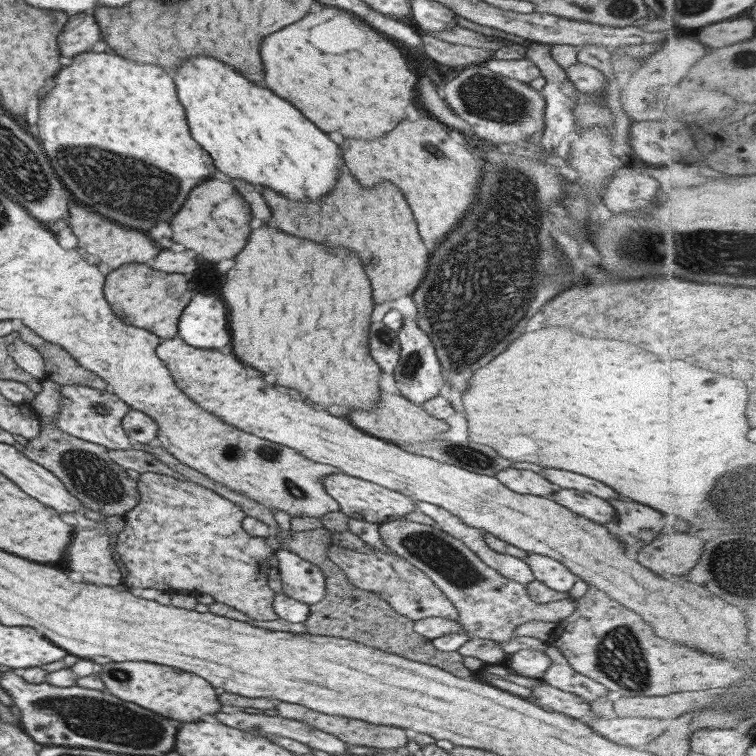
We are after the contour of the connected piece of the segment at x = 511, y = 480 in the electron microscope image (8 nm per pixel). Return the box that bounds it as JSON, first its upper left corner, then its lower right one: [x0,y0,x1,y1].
[495,467,560,497]

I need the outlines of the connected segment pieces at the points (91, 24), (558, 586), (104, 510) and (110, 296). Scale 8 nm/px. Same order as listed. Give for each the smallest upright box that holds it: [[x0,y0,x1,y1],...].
[[58,14,102,56],[525,553,580,593],[24,379,139,516],[104,264,192,338]]

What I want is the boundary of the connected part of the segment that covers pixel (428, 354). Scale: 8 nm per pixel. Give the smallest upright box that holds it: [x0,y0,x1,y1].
[393,318,446,404]

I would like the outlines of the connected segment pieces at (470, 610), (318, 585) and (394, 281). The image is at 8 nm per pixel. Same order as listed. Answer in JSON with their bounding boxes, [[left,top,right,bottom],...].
[[379,519,576,642],[275,548,325,606],[262,167,428,302]]

